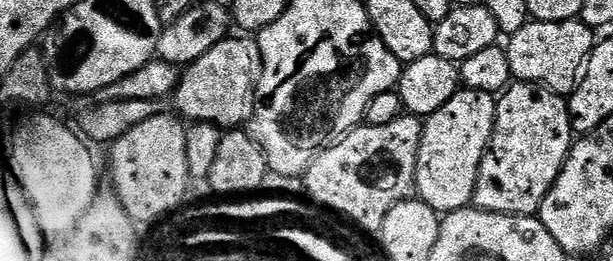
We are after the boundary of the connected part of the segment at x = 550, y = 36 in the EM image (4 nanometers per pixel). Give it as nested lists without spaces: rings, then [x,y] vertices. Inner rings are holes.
[[[530,19],[518,32],[511,34],[506,48],[510,55],[513,78],[522,81],[536,81],[539,85],[548,85],[558,93],[571,95],[576,88],[586,79],[586,71],[590,63],[590,55],[594,51],[597,34],[592,26],[584,24],[583,20],[573,19],[571,21],[538,21]]]

